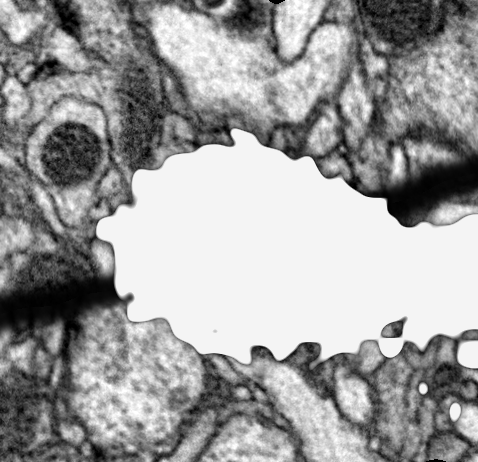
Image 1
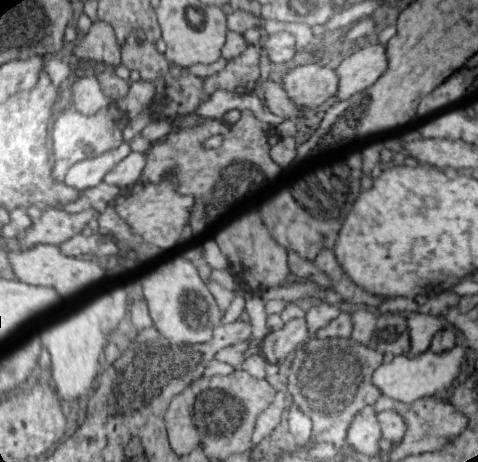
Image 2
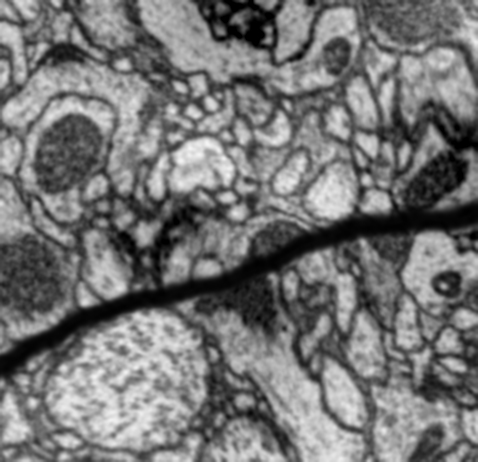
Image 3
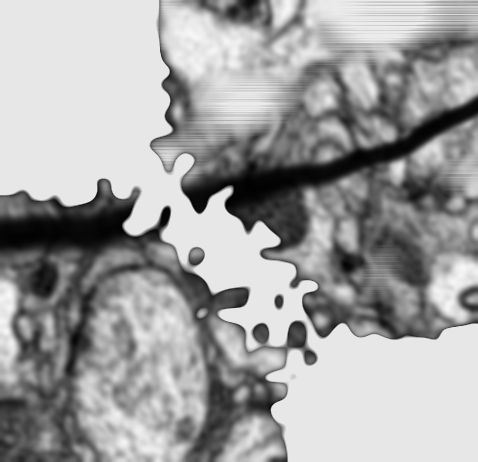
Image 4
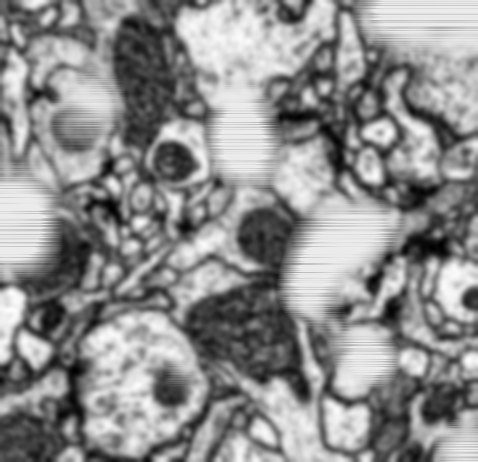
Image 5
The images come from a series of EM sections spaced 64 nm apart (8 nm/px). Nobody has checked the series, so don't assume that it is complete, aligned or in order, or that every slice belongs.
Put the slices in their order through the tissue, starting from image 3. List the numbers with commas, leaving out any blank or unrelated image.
3, 4, 1, 2, 5

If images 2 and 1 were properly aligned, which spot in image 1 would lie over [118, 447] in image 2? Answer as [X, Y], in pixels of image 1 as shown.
[95, 41]

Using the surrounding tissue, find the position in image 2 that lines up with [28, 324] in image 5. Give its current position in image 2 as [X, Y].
[397, 353]

